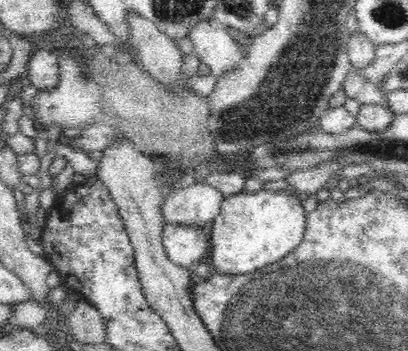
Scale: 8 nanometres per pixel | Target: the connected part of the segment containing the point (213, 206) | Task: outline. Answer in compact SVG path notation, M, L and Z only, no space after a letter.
M195 182L173 189L161 207L166 224L208 228L220 213L225 197L207 183Z

